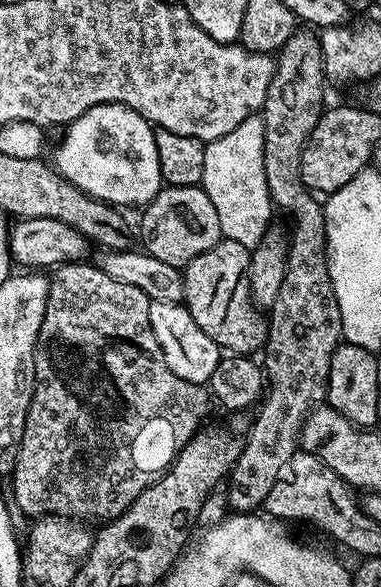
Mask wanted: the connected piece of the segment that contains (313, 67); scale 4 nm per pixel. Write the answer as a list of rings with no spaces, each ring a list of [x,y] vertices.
[[[302,30],[296,31],[283,44],[275,60],[275,73],[269,82],[267,97],[261,109],[265,126],[265,179],[271,191],[271,202],[281,213],[292,216],[295,221],[289,224],[289,243],[287,245],[287,269],[281,283],[277,300],[269,311],[267,326],[267,364],[265,363],[265,395],[254,413],[251,427],[245,433],[243,448],[235,465],[231,467],[231,475],[227,488],[227,504],[232,513],[251,514],[265,502],[269,490],[281,478],[297,449],[300,447],[299,432],[307,421],[307,415],[313,408],[318,408],[326,401],[327,383],[329,382],[329,362],[333,358],[333,350],[341,342],[343,327],[341,326],[341,310],[337,306],[335,291],[331,285],[331,275],[327,265],[327,235],[325,234],[325,218],[323,204],[301,182],[301,154],[309,134],[313,134],[313,126],[323,116],[323,51],[319,45],[318,35],[310,36]]]

